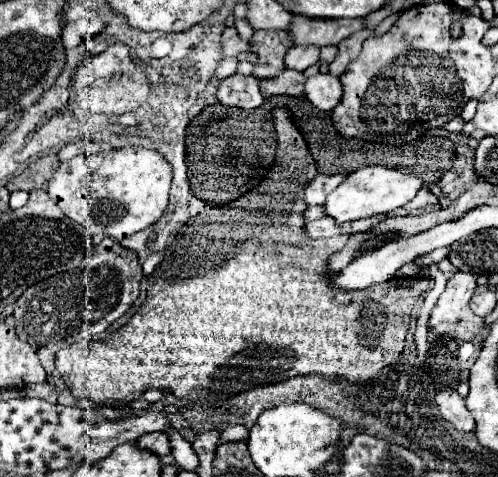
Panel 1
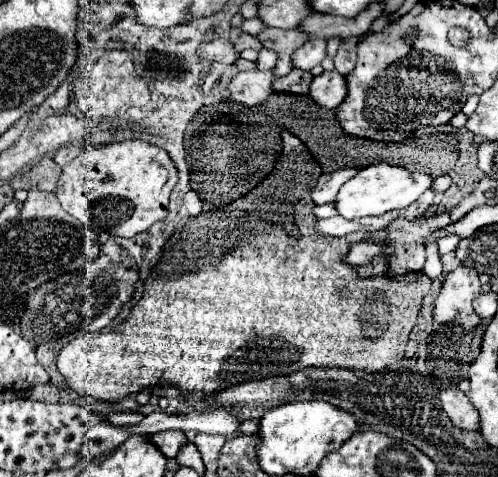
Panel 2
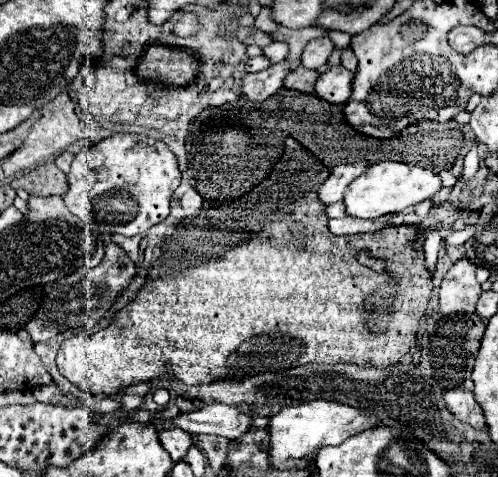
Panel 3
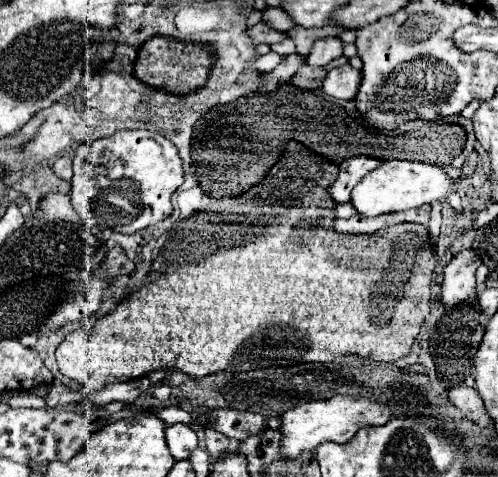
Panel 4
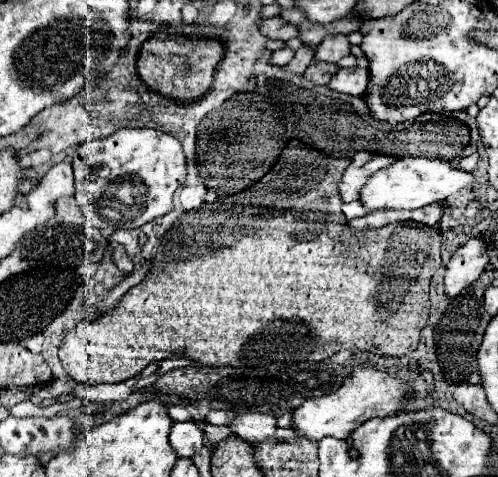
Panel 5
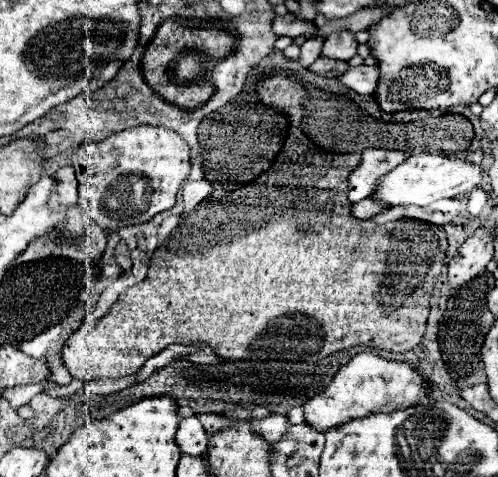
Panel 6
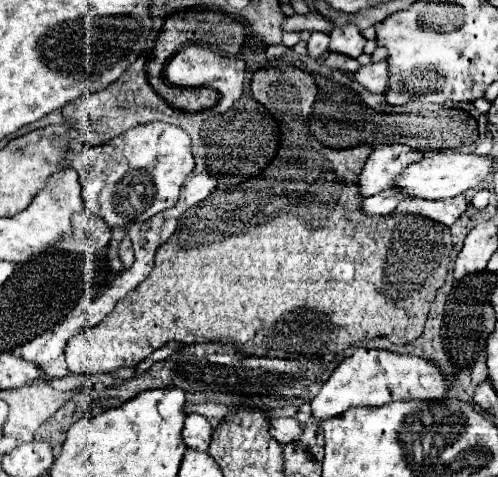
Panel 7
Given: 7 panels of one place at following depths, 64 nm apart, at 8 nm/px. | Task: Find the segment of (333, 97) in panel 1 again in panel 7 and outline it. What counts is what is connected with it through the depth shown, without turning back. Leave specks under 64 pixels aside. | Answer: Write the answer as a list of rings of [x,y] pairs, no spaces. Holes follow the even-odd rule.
[[[386,60],[378,62],[378,64],[366,64],[362,68],[358,68],[352,74],[354,82],[358,82],[364,90],[372,92],[372,94],[382,94],[386,90],[388,84],[388,70],[386,70]]]

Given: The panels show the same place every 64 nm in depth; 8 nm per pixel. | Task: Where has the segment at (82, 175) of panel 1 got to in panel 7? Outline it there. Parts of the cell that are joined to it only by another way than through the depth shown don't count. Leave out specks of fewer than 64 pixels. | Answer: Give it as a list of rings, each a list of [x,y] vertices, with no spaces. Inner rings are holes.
[[[148,122],[104,144],[84,146],[72,160],[72,166],[80,176],[86,210],[104,218],[104,222],[114,228],[126,226],[128,222],[146,222],[154,214],[172,208],[182,182],[194,170],[194,158],[190,136],[182,128],[164,122]]]

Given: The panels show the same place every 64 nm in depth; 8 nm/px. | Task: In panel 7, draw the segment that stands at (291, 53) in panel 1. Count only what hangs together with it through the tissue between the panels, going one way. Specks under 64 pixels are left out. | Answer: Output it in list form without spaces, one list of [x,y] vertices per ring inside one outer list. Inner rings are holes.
[[[346,24],[346,26],[334,28],[330,32],[328,52],[336,52],[336,54],[358,58],[362,54],[364,44],[366,44],[366,40],[362,38],[360,30],[354,24]]]

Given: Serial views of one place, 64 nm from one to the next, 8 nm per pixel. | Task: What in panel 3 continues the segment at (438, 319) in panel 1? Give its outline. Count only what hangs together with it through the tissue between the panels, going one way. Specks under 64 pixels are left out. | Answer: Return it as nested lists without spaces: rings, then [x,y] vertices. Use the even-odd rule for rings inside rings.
[[[462,258],[450,266],[446,276],[442,278],[440,286],[440,314],[444,318],[462,316],[470,318],[476,310],[476,300],[480,298],[480,284],[476,280],[476,266]]]

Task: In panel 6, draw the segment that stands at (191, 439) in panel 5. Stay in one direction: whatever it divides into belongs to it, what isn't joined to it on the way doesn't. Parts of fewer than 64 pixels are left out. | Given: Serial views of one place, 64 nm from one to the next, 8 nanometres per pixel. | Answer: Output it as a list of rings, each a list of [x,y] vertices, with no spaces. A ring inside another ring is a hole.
[[[198,416],[182,418],[176,430],[176,446],[182,454],[190,456],[202,456],[208,448],[208,434],[202,428]]]

